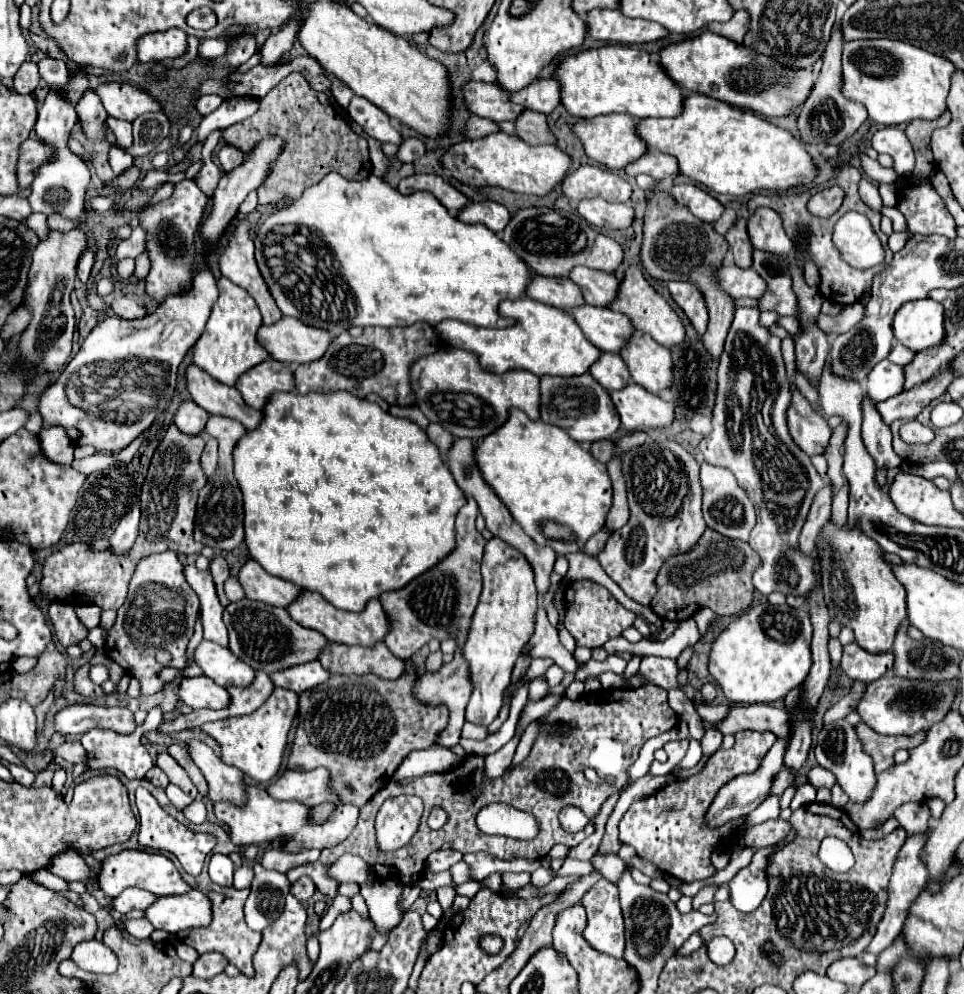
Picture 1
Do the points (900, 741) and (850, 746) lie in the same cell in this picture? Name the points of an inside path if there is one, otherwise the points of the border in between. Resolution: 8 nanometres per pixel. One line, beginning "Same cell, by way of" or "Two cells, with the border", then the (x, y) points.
Two cells, with the border (854, 725), (855, 732), (857, 733), (857, 738), (861, 741), (864, 751), (868, 753), (868, 755), (873, 759), (874, 771), (876, 772), (876, 774)

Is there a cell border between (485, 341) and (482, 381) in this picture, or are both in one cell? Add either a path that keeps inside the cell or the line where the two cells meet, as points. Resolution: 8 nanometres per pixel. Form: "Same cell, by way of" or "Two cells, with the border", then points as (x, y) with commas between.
Two cells, with the border (445, 346), (472, 352), (478, 358), (481, 368), (487, 372), (503, 374), (503, 372), (508, 371), (529, 371), (535, 376), (540, 377)

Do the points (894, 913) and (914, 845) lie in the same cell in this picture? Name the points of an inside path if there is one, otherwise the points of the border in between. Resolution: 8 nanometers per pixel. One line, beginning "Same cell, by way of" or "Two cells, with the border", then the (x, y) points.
Same cell, by way of (905, 879)

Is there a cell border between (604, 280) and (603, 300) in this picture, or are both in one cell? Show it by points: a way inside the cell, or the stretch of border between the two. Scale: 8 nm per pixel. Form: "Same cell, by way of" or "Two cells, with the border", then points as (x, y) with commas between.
Same cell, by way of (604, 299)

